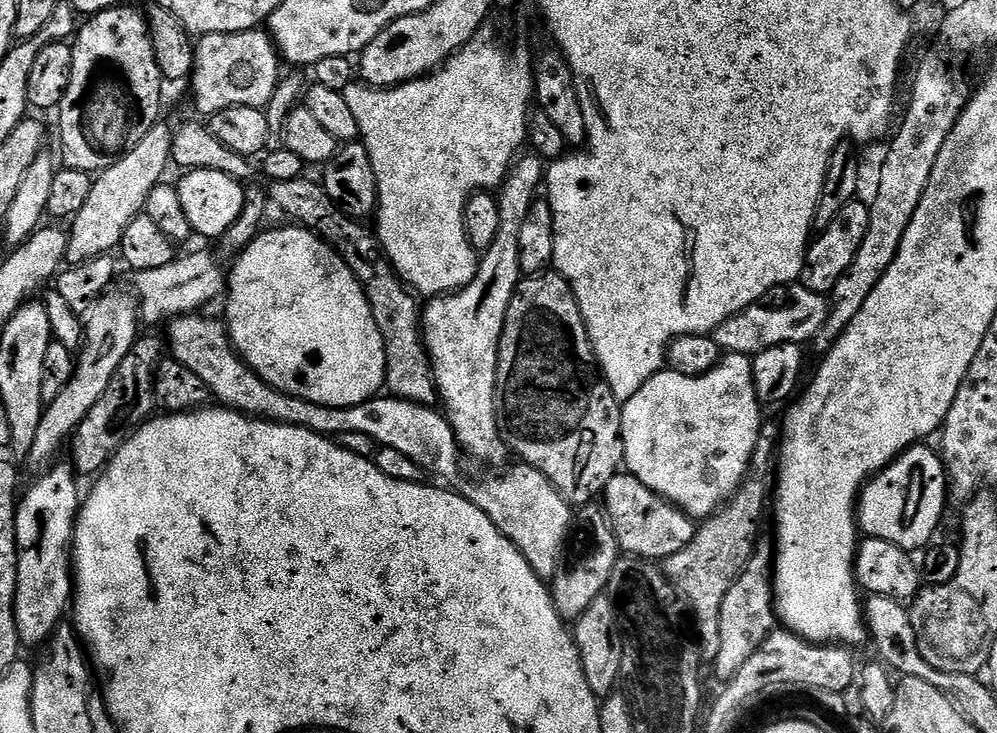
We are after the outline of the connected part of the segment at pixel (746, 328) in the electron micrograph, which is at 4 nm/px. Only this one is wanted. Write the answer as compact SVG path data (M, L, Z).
M797 282L783 288L776 288L764 296L757 304L751 304L746 310L734 314L729 320L723 320L711 333L714 342L718 342L721 353L756 356L770 346L798 344L801 346L815 341L817 334L828 317L830 304L821 293L804 287Z

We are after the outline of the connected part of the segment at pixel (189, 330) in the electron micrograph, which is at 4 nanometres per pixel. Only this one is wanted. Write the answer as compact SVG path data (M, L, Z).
M189 314L175 317L167 325L167 343L171 355L182 366L194 370L202 382L206 382L209 393L216 396L221 405L235 408L246 416L262 420L276 420L279 424L302 426L314 430L319 436L337 438L342 434L368 434L377 441L379 447L398 450L412 459L425 473L441 476L444 480L456 480L460 476L462 449L456 440L452 424L443 411L426 404L415 404L401 400L391 394L381 394L375 400L367 400L349 408L331 408L321 404L311 404L271 388L247 362L236 352L228 336L228 325L223 319L215 320L204 314Z

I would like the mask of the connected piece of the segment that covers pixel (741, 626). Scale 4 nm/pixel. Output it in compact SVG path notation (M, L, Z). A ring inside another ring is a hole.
M764 534L757 539L756 549L752 551L752 556L746 562L746 566L738 574L734 586L730 586L730 591L726 594L726 599L722 602L722 619L718 629L718 658L714 662L716 676L720 682L732 680L746 666L746 662L753 657L766 642L766 638L775 632L778 627L778 617L776 614L776 594L774 591L774 540L771 535Z

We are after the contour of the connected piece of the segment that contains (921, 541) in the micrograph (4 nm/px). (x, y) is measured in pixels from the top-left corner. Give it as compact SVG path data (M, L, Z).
M928 446L907 448L892 464L864 485L858 501L858 528L865 537L885 540L912 554L933 543L940 519L944 516L944 500L949 499L948 477L944 461Z

